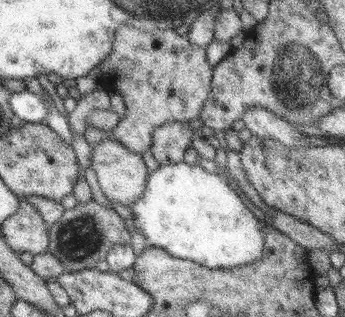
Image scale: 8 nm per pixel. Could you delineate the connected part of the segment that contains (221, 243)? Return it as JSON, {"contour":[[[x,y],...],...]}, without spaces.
{"contour":[[[185,161],[163,164],[148,173],[145,192],[131,204],[130,210],[134,215],[134,226],[141,229],[148,245],[165,250],[171,257],[194,261],[209,269],[234,268],[255,262],[262,257],[262,250],[265,249],[262,217],[252,210],[245,197],[231,188],[219,173],[210,173]]]}

